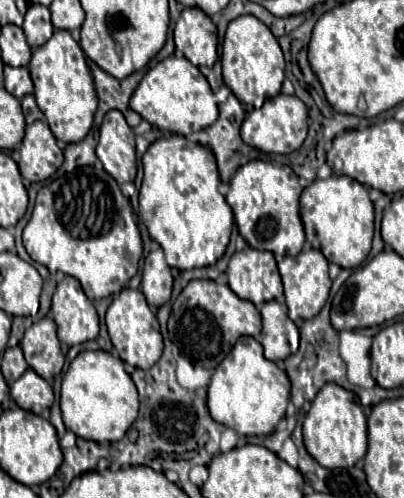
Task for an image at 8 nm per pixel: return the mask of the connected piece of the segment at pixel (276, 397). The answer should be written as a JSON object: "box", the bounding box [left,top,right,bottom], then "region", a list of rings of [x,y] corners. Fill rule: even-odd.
{"box":[208,337,290,435],"region":[[[254,337],[238,339],[236,347],[216,367],[208,385],[208,409],[212,419],[242,435],[268,435],[284,417],[290,397],[290,381],[276,363],[268,361]]]}

